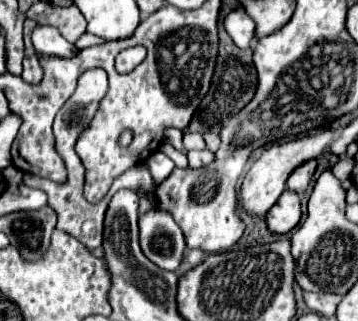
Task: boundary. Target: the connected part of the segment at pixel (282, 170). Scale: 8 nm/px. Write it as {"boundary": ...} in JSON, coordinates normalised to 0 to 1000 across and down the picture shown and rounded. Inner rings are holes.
{"boundary":[[[897,408],[885,421],[824,433],[824,439],[768,439],[760,445],[751,464],[707,508],[696,539],[684,545],[673,589],[668,589],[668,645],[679,645],[679,657],[696,664],[701,676],[740,682],[746,657],[774,632],[779,607],[791,601],[796,564],[813,545],[813,533],[830,526],[830,514],[841,514],[846,502],[891,489],[902,477],[902,464],[925,445],[930,421],[936,421],[930,408]]]}

